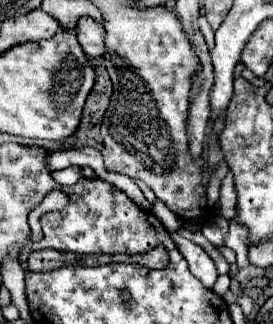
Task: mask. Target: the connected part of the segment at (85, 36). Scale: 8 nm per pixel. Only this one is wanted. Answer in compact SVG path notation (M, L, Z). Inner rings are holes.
M80 17L76 27L78 27L76 39L82 45L82 51L90 57L102 57L104 55L104 29L102 29L102 25L96 23L92 17Z

